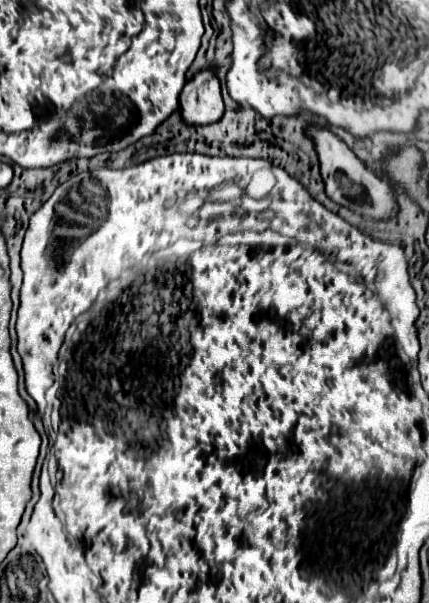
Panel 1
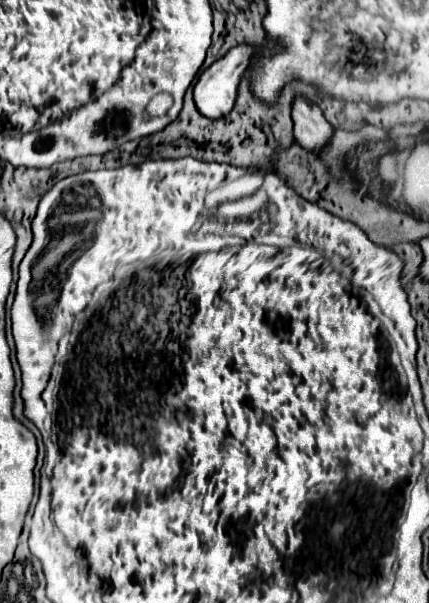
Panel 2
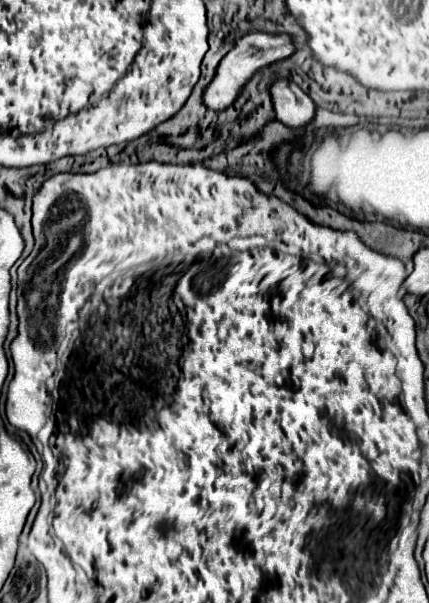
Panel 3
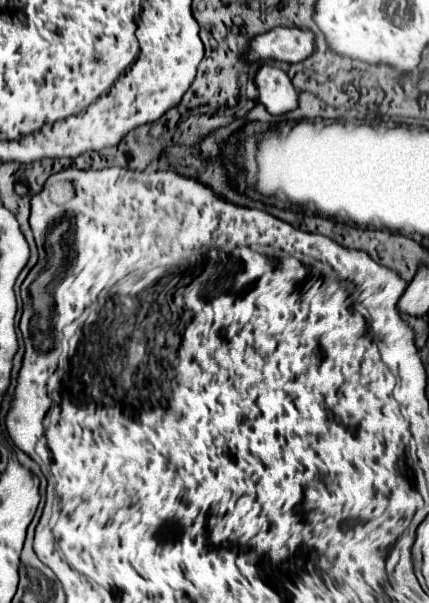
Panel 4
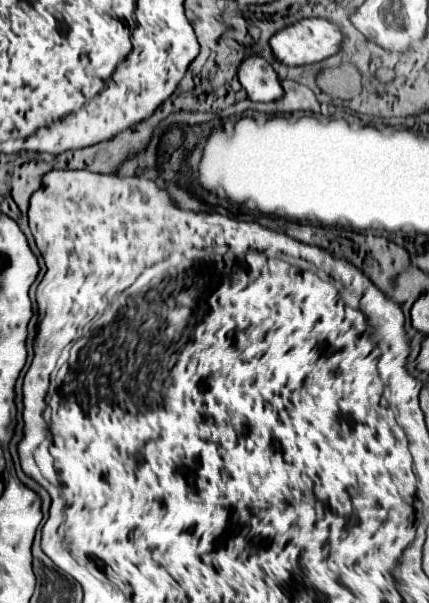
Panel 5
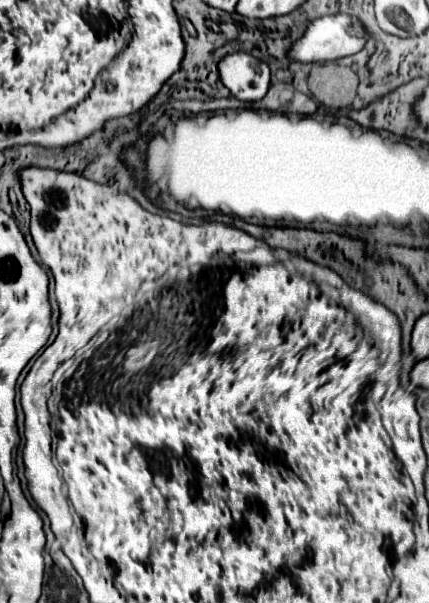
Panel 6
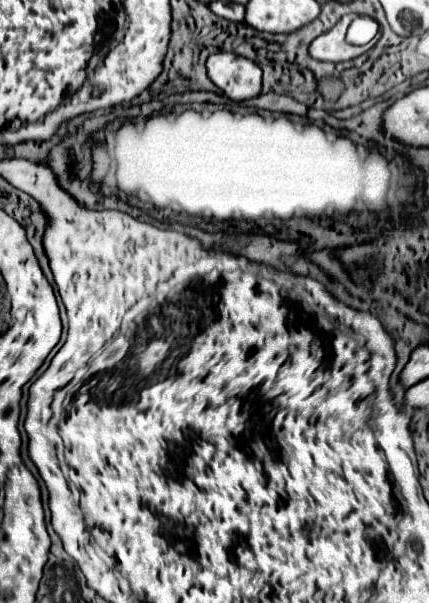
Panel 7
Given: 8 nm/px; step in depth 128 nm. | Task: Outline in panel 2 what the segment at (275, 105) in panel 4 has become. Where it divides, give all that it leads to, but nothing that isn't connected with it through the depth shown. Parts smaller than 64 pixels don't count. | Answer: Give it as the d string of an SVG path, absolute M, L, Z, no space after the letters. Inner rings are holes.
M296 96L292 102L292 122L294 140L310 152L324 148L326 140L332 136L332 124L324 118L318 104L304 96Z

